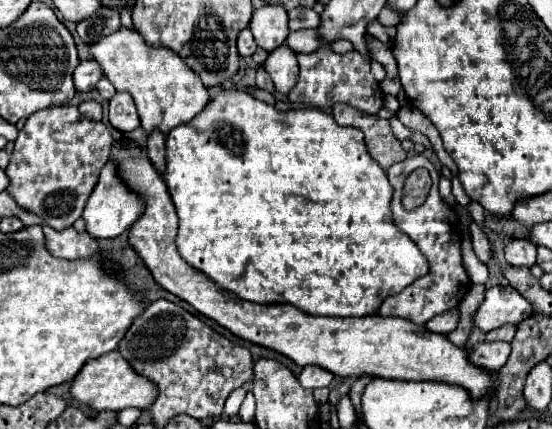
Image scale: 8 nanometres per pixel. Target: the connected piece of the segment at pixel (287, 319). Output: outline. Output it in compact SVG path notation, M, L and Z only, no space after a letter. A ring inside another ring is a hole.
M122 138L112 146L110 160L116 162L120 180L128 188L132 188L134 194L140 196L146 204L142 216L130 226L130 232L128 232L128 242L134 248L134 252L142 258L142 262L152 272L154 280L164 290L168 290L170 294L186 300L200 314L216 320L220 326L228 328L232 334L236 334L236 336L240 336L248 342L272 348L272 350L292 358L298 366L316 364L316 366L332 372L334 376L354 376L354 378L376 376L376 378L400 380L400 382L444 382L444 384L464 386L472 400L494 396L494 392L496 392L494 374L488 372L488 370L476 368L476 364L470 362L470 350L458 348L444 334L436 334L436 332L426 330L424 326L410 324L410 320L402 320L402 318L394 318L394 316L390 316L390 318L382 318L382 316L360 316L360 318L310 316L310 314L306 314L306 312L302 312L302 310L298 310L296 306L290 306L290 304L256 304L256 302L246 302L246 300L234 296L234 292L226 292L222 286L210 282L210 276L204 276L202 272L196 272L196 268L186 264L186 260L182 260L180 254L176 252L174 238L176 238L176 230L178 230L178 216L176 216L174 204L170 200L168 188L166 188L160 172L150 162L148 154L134 140L124 140Z

